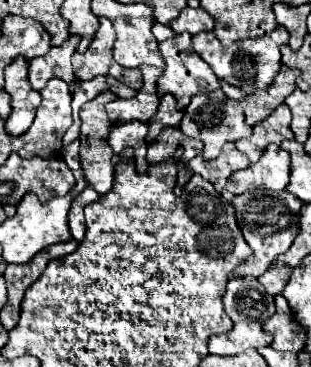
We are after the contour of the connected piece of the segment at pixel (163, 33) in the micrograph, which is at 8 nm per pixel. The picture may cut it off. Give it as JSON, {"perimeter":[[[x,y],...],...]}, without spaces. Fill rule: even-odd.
{"perimeter":[[[153,23],[153,35],[155,35],[155,39],[157,39],[159,43],[163,43],[163,41],[175,37],[173,29],[171,29],[169,25],[161,25],[161,23]]]}

